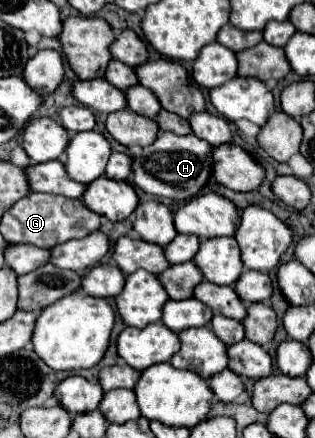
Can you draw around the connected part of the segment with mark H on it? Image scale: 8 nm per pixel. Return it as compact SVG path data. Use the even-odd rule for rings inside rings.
M161 132L159 138L143 148L141 156L133 158L133 182L149 194L165 196L173 200L189 200L199 194L213 170L211 146L199 140L195 134L177 136L173 132Z

